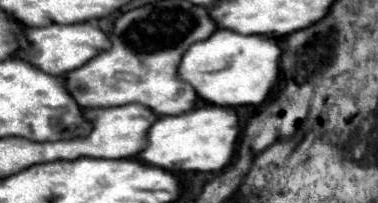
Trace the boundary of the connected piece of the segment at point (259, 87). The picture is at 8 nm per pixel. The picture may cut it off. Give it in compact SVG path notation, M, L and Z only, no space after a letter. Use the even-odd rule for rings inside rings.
M215 30L207 40L193 44L177 66L179 80L193 86L195 94L217 106L259 106L277 84L281 48L271 36L243 36L233 30Z

